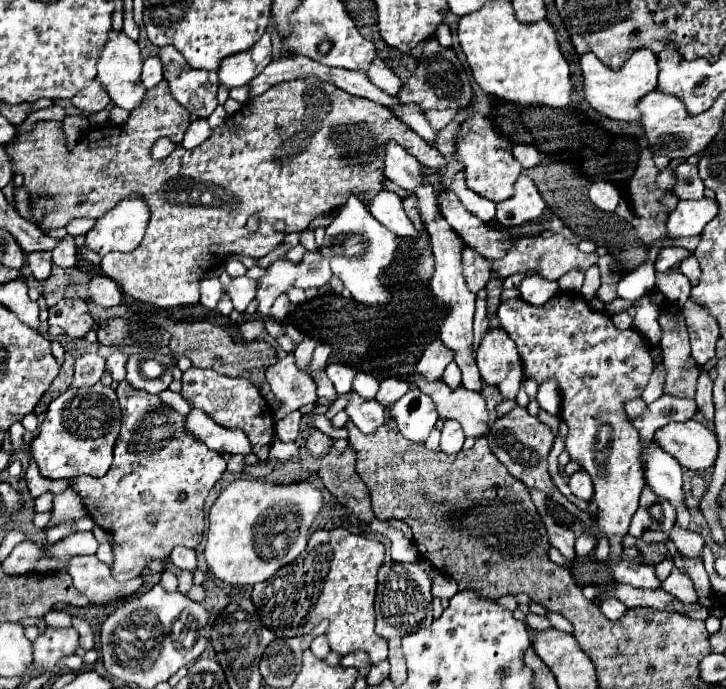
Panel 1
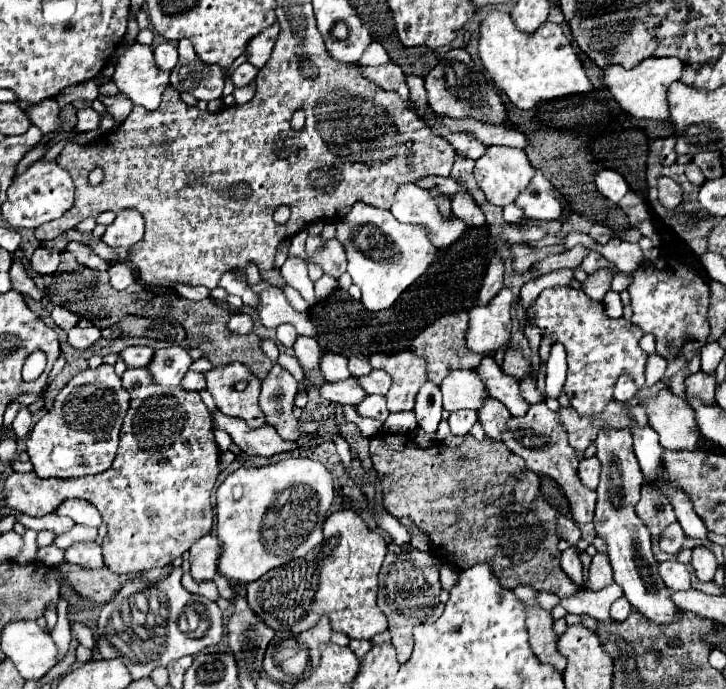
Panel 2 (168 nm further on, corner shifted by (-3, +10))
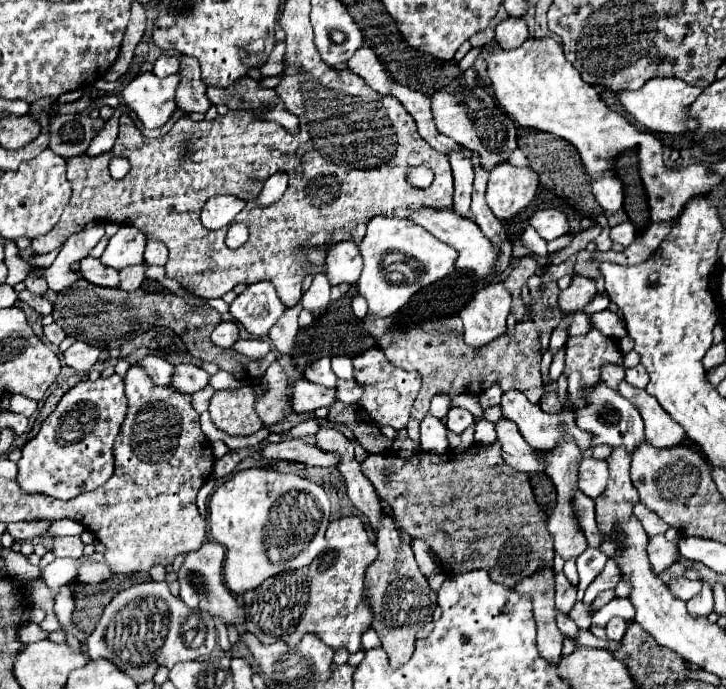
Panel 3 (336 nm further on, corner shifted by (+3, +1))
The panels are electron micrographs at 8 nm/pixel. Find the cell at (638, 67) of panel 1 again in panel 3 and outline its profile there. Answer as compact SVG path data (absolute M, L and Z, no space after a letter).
M671 77L671 79L653 79L653 81L647 81L639 91L621 91L617 95L625 111L631 113L631 117L635 117L635 121L641 123L643 127L655 133L677 135L677 133L697 129L697 121L689 115L689 107L701 93L703 89Z

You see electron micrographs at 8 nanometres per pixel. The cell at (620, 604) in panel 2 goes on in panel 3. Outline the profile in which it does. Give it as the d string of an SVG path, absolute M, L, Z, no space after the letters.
M613 617L613 619L607 623L607 627L605 627L607 639L609 639L609 641L621 641L621 637L625 635L625 629L627 629L627 621L621 619L621 617Z

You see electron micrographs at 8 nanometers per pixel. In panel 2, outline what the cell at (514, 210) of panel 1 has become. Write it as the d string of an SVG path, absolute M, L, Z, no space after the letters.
M535 172L529 186L517 196L515 204L527 218L557 220L561 216L561 204L553 194L553 186L541 172Z

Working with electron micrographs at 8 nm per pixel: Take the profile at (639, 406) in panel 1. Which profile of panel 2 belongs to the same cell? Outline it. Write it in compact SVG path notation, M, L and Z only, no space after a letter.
M619 376L615 384L615 400L617 402L629 402L631 398L637 396L637 386L629 376Z

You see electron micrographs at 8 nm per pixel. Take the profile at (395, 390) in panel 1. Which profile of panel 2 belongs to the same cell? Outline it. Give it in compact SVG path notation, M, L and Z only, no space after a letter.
M373 370L371 376L363 376L359 378L359 382L363 384L363 390L367 394L381 394L381 396L387 396L389 388L391 388L391 376L383 370Z

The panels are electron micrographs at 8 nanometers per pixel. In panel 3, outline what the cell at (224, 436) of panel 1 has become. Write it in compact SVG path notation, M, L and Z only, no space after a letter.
M289 439L281 443L269 443L263 441L261 455L267 459L285 459L285 461L297 461L313 467L337 467L341 457L337 453L327 453L319 447L313 447L305 443L303 439Z

